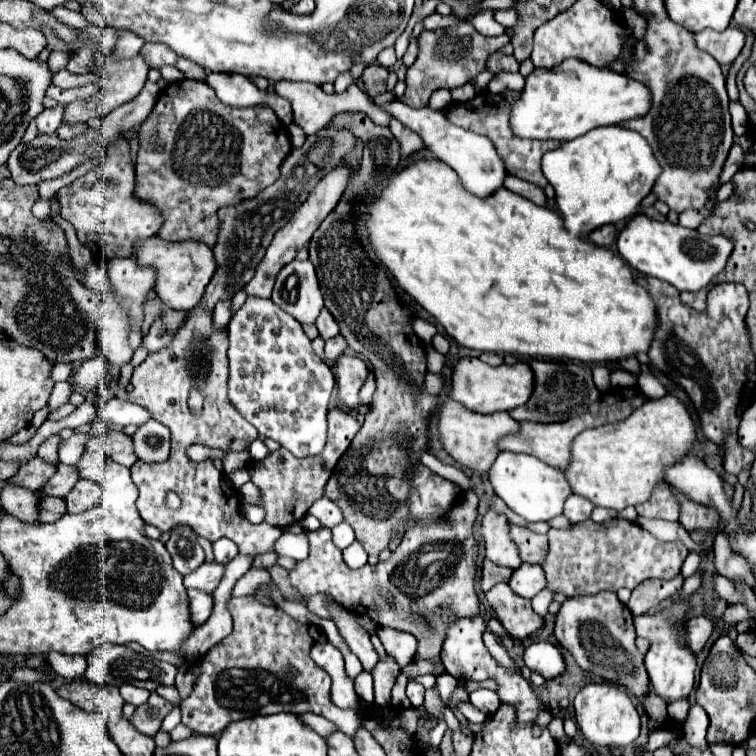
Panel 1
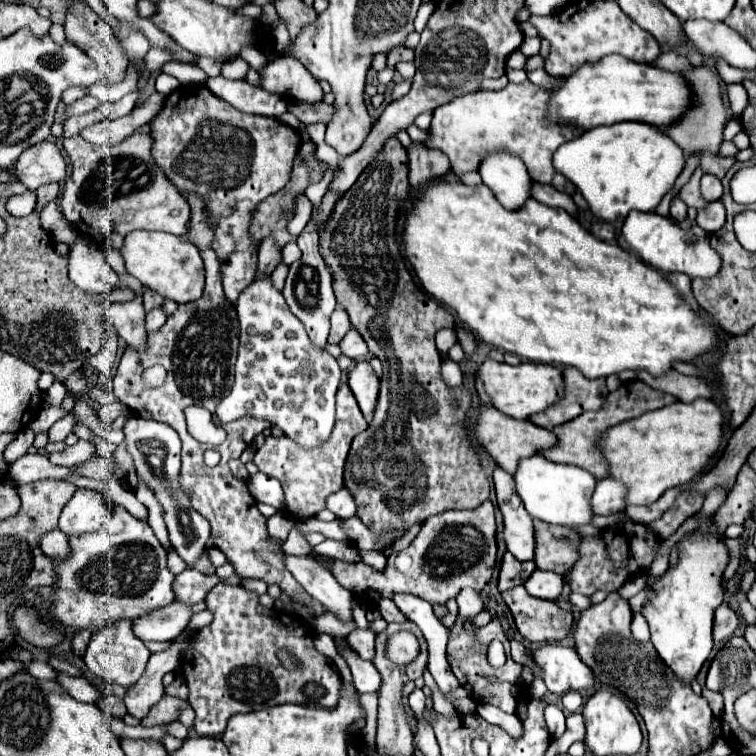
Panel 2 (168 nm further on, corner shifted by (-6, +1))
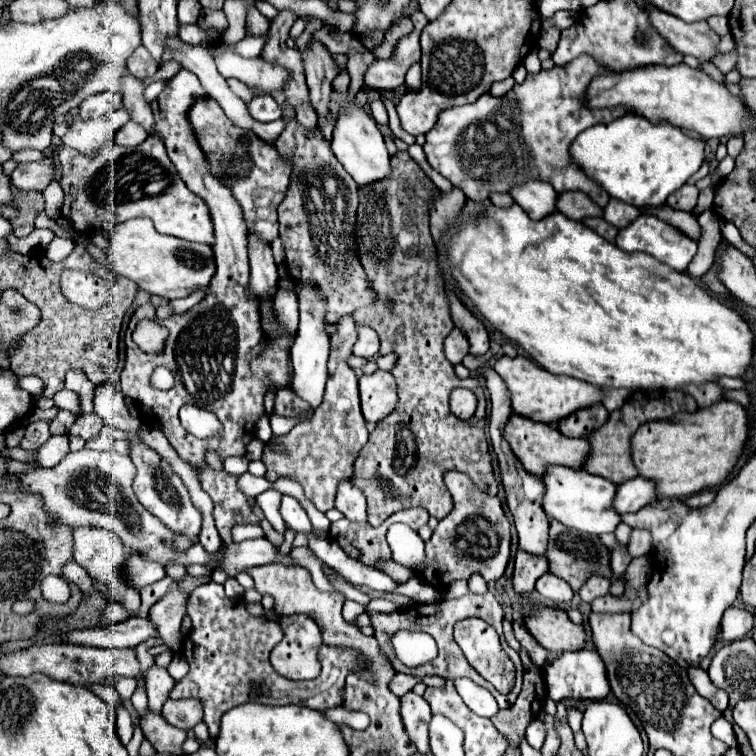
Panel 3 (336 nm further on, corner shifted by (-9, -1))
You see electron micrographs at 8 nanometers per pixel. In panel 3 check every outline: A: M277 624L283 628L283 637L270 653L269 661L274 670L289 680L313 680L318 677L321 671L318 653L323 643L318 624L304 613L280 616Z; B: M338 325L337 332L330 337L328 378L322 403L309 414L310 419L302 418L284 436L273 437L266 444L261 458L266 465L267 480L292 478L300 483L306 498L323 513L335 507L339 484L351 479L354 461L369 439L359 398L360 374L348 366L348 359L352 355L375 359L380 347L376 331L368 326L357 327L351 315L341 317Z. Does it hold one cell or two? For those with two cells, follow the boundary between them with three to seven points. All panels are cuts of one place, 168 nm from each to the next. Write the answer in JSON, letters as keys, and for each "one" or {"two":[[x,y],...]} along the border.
{"A":"one","B":{"two":[[357,327],[357,339],[352,347],[353,354]]}}

